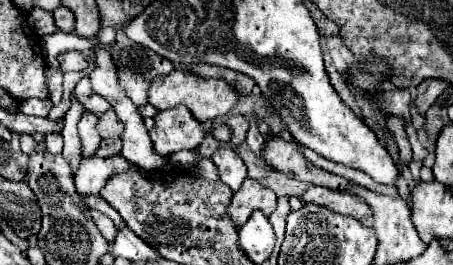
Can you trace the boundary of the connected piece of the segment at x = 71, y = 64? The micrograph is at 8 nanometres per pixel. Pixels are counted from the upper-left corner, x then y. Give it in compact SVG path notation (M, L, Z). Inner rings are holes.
M78 50L60 54L58 62L62 64L62 72L80 72L80 70L86 70L86 66L88 66L86 56L82 52L78 52Z

